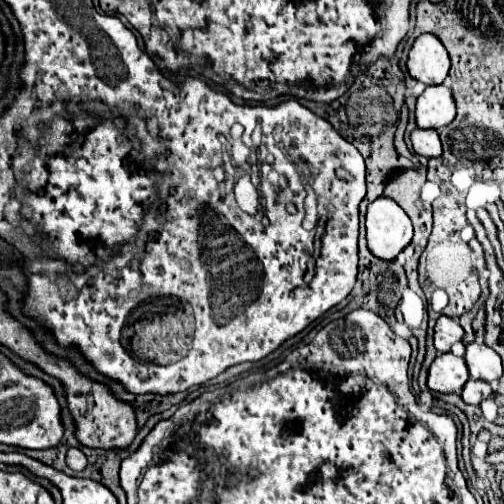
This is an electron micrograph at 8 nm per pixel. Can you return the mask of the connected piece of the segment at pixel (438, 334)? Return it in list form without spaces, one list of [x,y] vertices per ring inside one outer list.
[[[440,316],[434,328],[434,346],[438,352],[450,352],[454,342],[460,342],[464,338],[464,328],[448,316]]]

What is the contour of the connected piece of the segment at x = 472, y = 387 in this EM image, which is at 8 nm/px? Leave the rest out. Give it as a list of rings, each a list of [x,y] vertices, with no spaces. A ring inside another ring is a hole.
[[[468,380],[462,390],[462,400],[472,406],[478,406],[482,400],[490,396],[492,396],[492,388],[488,382],[482,382],[482,380]]]

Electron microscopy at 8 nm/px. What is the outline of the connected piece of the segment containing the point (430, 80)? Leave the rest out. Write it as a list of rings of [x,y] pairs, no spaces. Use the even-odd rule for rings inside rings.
[[[420,34],[408,54],[408,72],[424,84],[442,84],[450,70],[450,56],[434,34]]]

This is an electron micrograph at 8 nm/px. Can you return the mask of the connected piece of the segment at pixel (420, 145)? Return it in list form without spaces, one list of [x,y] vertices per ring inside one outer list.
[[[416,128],[410,134],[410,138],[412,138],[412,146],[414,146],[416,154],[426,156],[426,158],[442,156],[442,144],[440,144],[438,130],[420,130],[420,128]]]

